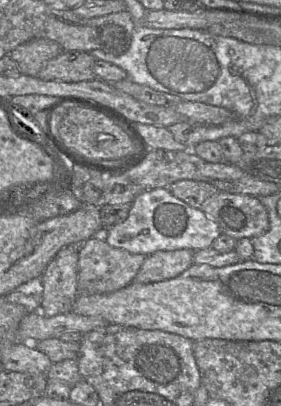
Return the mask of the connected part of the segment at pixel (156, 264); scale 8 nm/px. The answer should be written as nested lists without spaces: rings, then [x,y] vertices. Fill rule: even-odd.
[[[179,249],[154,252],[145,258],[133,282],[149,284],[175,278],[193,264],[195,251]]]

